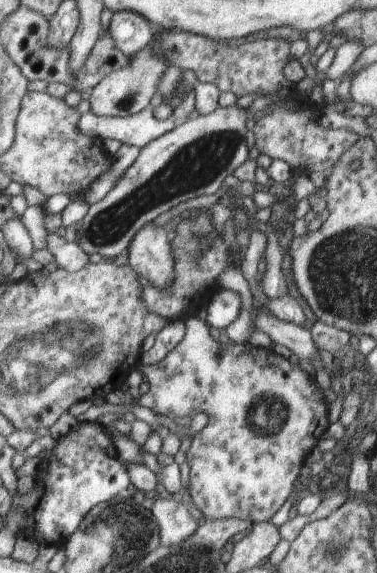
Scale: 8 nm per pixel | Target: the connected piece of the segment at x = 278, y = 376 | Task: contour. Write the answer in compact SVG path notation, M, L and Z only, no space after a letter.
M189 316L185 321L185 332L182 339L178 342L178 345L171 349L162 361L158 363L137 367L138 371L142 373L142 381L148 383L148 391L144 394L139 394L139 396L134 400L127 393L122 393L121 391L113 391L111 394L105 395L109 403L113 404L125 404L125 405L142 405L148 407L151 411L161 416L168 416L170 419L181 422L187 421L190 418L197 417L197 413L204 413L207 417L206 424L200 431L198 431L193 437L191 437L191 443L189 449L185 453L185 461L188 464L189 471L189 508L192 513L199 519L203 521L214 521L219 519L237 519L240 521L270 521L270 517L280 509L282 501L288 497L288 493L292 491L292 481L298 477L298 471L300 471L300 465L302 465L302 459L304 455L308 455L308 451L316 445L316 439L324 433L324 429L328 427L328 419L326 419L326 401L322 399L322 393L318 389L318 385L314 383L314 379L306 373L302 373L298 369L298 365L290 363L288 358L278 357L276 353L272 353L270 348L261 348L260 346L252 346L247 342L236 343L233 341L226 341L226 343L220 343L218 340L214 340L208 328L202 321L197 318Z

